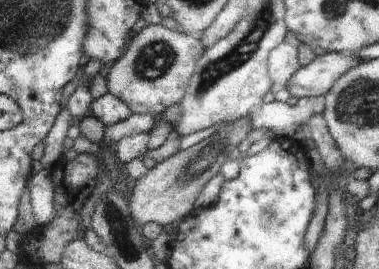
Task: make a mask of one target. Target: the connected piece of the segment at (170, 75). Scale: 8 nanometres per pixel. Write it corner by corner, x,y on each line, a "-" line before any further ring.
149,24
132,40
129,51
111,69
107,78
110,91
124,100
135,114
162,114
183,100
192,72
205,50
197,35

